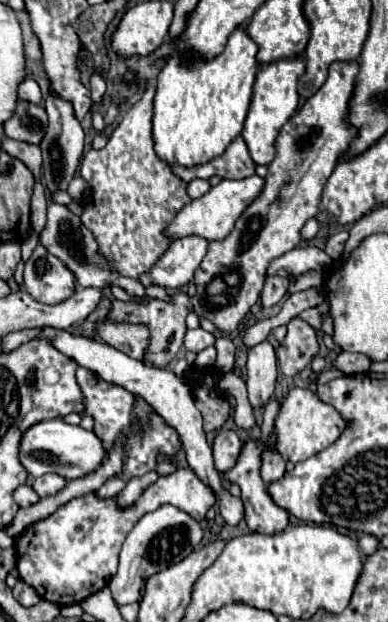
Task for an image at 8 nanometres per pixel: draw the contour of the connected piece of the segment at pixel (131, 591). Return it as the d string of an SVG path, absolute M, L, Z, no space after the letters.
M164 504L158 510L144 514L138 520L138 524L134 526L134 530L128 534L128 538L124 540L118 572L112 576L112 580L108 584L116 606L138 602L142 582L146 578L150 578L152 574L162 572L162 570L170 568L172 564L182 562L186 556L190 556L198 548L202 538L204 538L202 524L194 516L190 516L188 512L184 512L176 506Z

